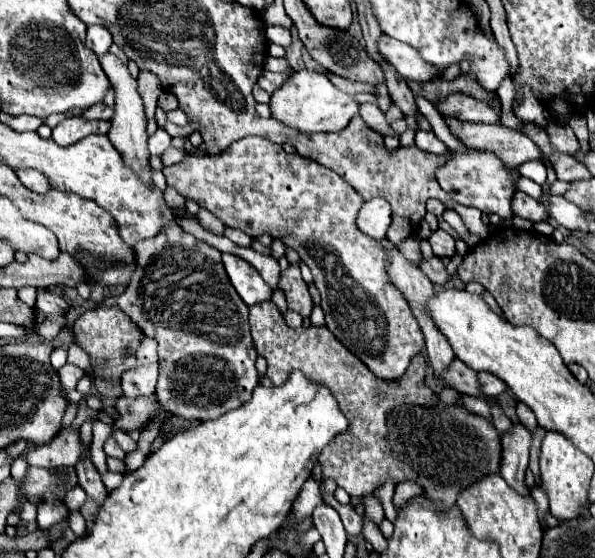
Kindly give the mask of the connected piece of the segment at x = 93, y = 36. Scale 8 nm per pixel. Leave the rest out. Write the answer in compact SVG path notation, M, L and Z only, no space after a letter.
M89 25L87 27L87 47L93 49L97 55L103 55L113 45L113 37L107 27L103 25Z

